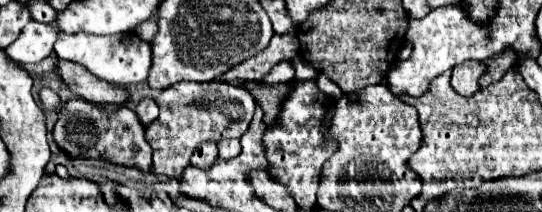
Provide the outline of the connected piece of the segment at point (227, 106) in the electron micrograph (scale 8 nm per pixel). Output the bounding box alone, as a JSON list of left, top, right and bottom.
[146,81,254,177]

